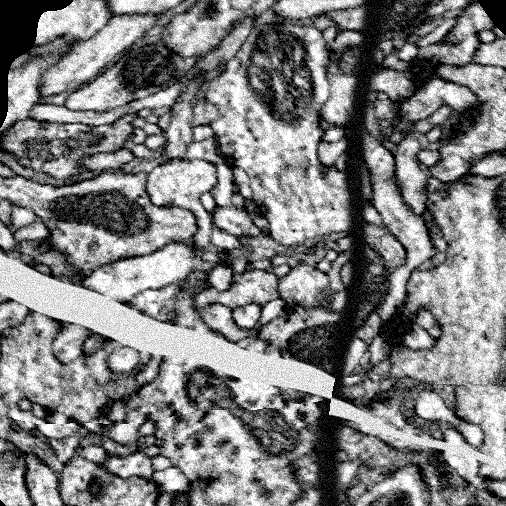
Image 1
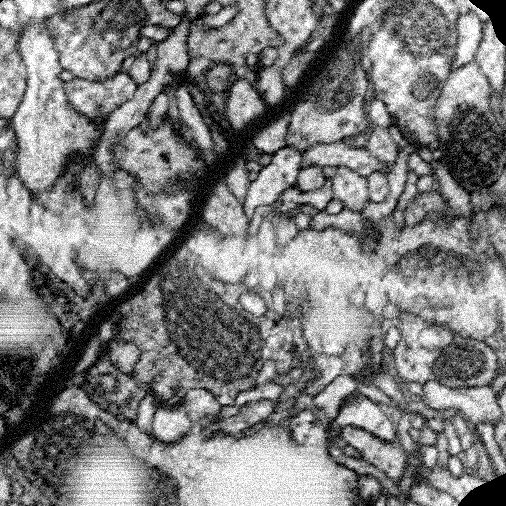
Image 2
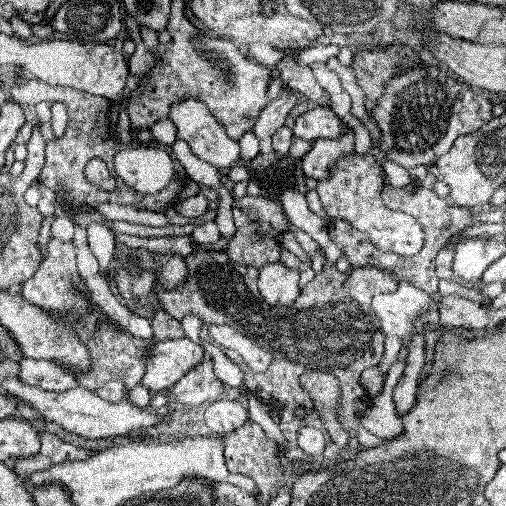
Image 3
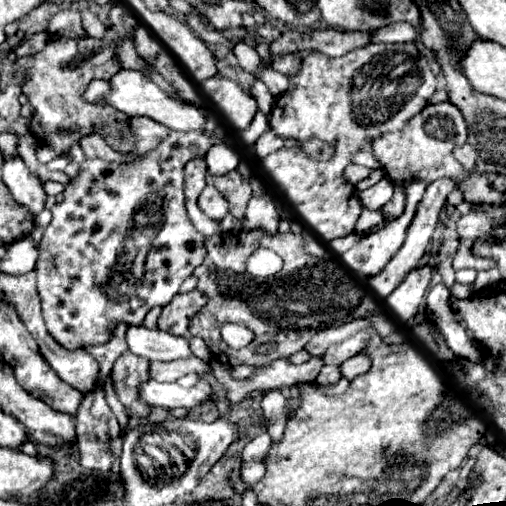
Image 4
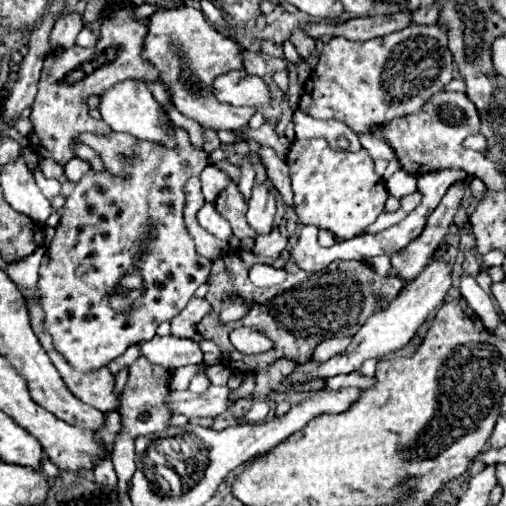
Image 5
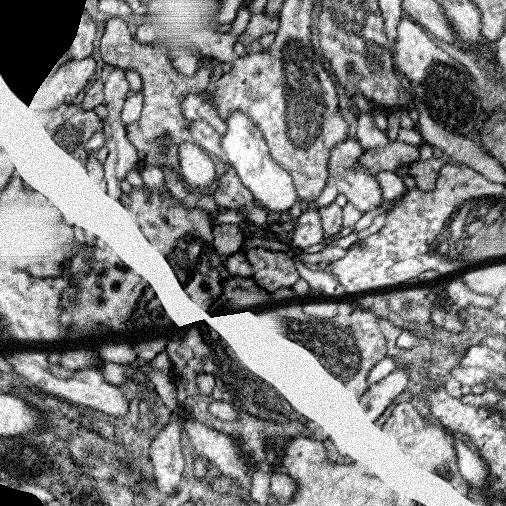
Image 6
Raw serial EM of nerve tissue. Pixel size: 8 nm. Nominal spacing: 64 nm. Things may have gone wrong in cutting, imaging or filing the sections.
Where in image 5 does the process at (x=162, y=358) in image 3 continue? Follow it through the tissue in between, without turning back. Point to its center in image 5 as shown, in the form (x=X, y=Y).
(x=185, y=324)

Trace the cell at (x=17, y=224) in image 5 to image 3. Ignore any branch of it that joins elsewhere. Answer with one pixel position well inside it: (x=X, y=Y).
(x=3, y=249)

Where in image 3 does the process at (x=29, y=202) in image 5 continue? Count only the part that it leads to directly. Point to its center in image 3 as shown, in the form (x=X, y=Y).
(x=63, y=228)

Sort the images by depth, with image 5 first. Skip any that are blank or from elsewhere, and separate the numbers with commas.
5, 4, 1, 6, 2, 3

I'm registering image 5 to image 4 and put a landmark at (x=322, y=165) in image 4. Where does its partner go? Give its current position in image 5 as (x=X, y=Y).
(x=346, y=151)

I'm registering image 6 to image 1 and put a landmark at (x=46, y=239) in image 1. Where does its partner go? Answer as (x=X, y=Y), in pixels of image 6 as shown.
(x=260, y=50)

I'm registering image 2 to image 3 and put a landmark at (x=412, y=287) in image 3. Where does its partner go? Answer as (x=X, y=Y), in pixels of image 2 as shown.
(x=299, y=378)

